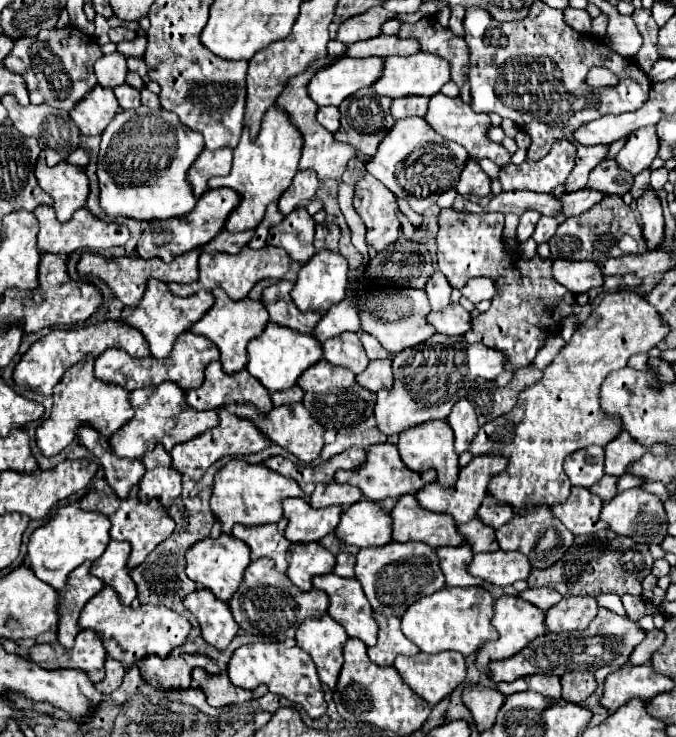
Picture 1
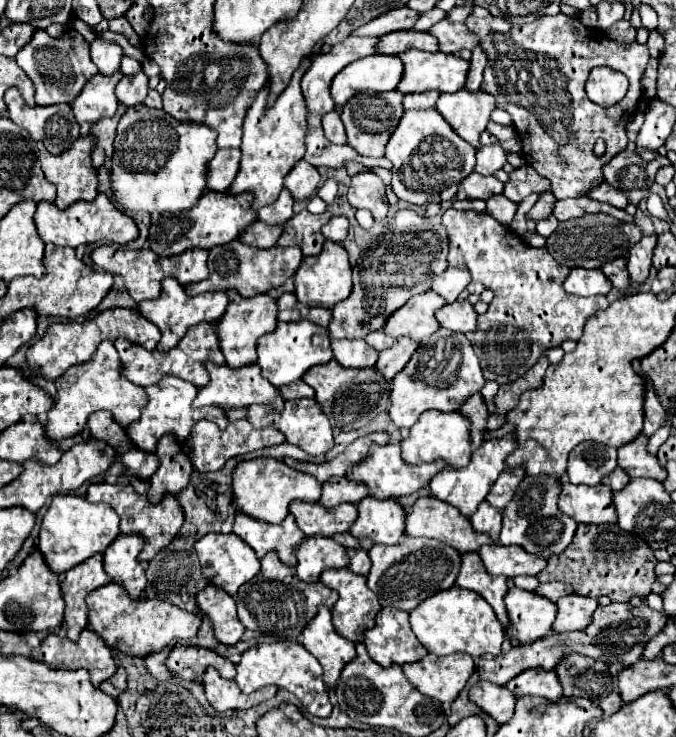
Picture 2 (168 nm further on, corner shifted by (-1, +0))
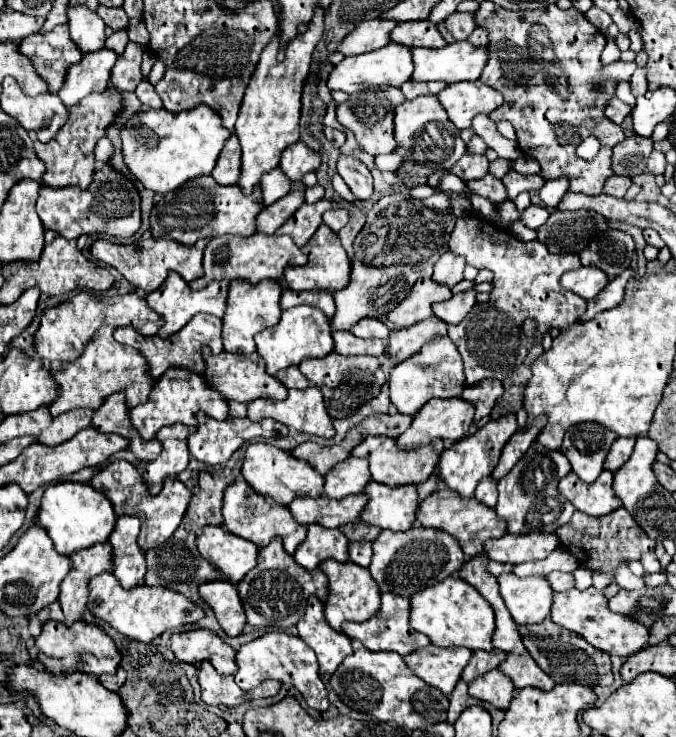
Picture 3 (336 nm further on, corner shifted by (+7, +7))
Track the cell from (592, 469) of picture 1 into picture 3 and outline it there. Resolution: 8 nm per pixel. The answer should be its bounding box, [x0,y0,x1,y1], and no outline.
[560,423,618,483]

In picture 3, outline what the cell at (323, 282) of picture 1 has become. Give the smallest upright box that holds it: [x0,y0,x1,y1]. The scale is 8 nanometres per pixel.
[284,225,350,293]

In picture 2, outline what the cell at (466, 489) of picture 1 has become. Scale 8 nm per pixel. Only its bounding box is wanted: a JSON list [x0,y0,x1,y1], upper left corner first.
[430,434,516,516]

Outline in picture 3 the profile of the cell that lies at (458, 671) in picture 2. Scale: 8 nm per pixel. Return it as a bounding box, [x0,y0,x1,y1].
[404,645,470,695]

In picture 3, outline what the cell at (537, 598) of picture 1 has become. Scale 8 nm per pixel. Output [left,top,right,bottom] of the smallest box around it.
[548,573,574,591]

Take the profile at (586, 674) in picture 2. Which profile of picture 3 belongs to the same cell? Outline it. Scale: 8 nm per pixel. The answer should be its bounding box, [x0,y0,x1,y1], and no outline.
[518,619,612,687]

